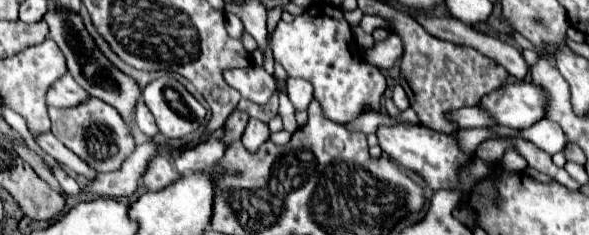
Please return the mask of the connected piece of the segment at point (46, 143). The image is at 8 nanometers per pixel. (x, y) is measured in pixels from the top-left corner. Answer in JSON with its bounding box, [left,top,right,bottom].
[35,132,97,178]

